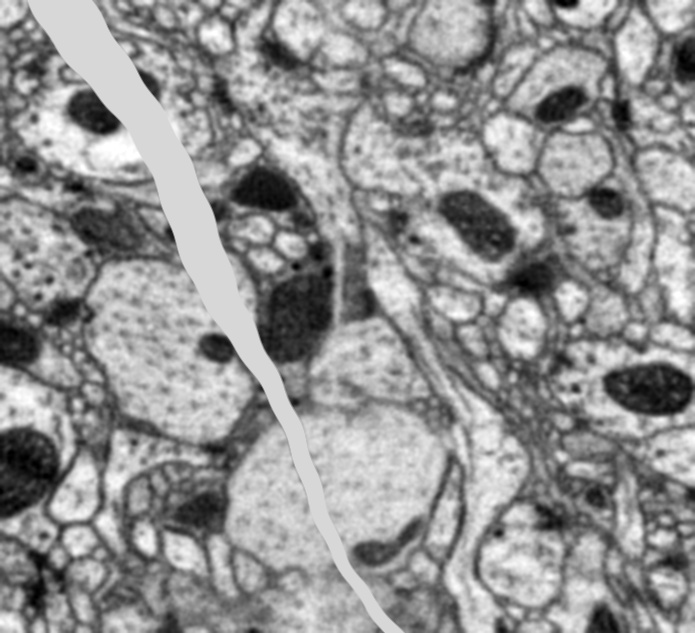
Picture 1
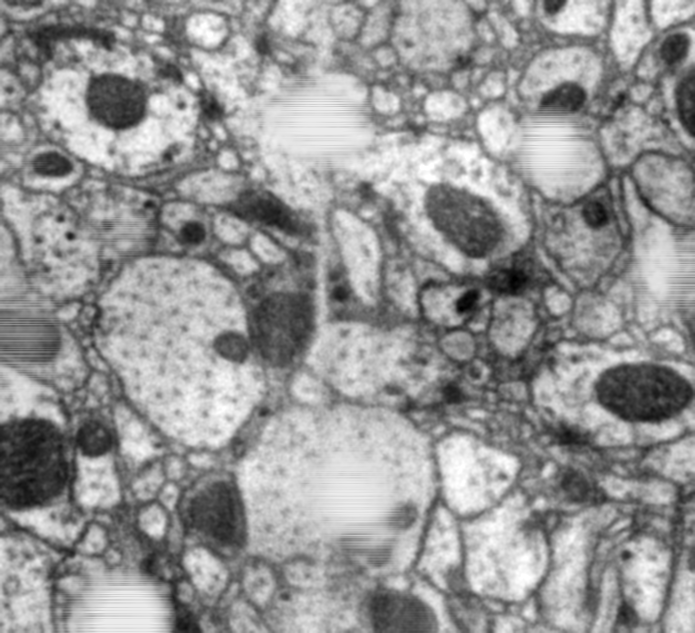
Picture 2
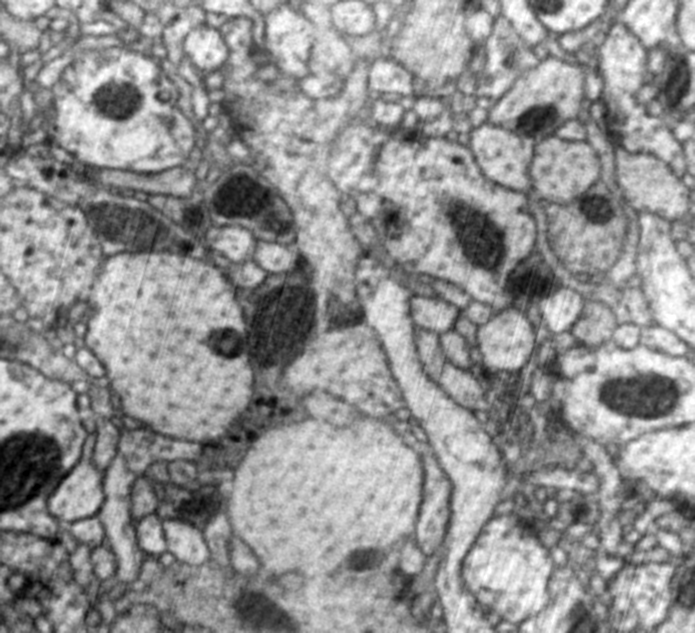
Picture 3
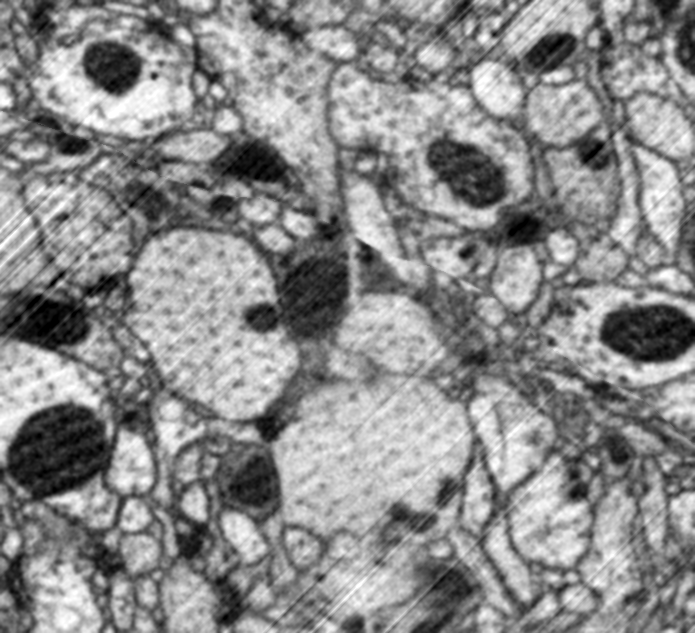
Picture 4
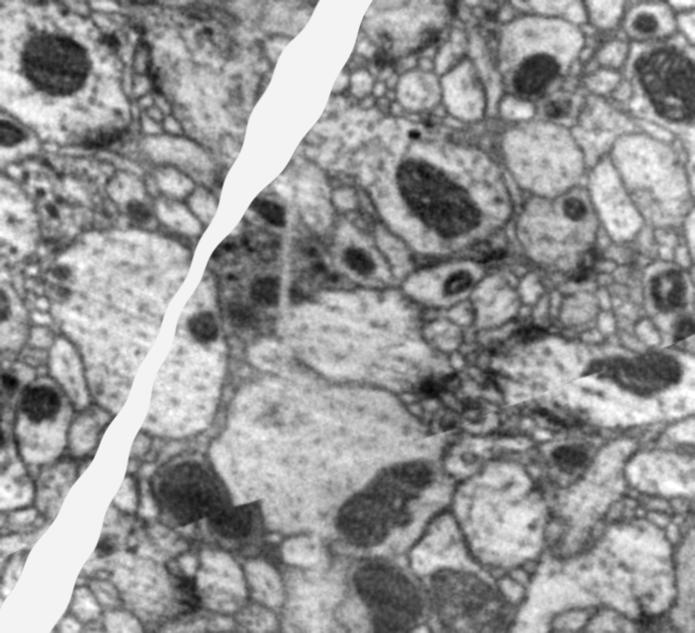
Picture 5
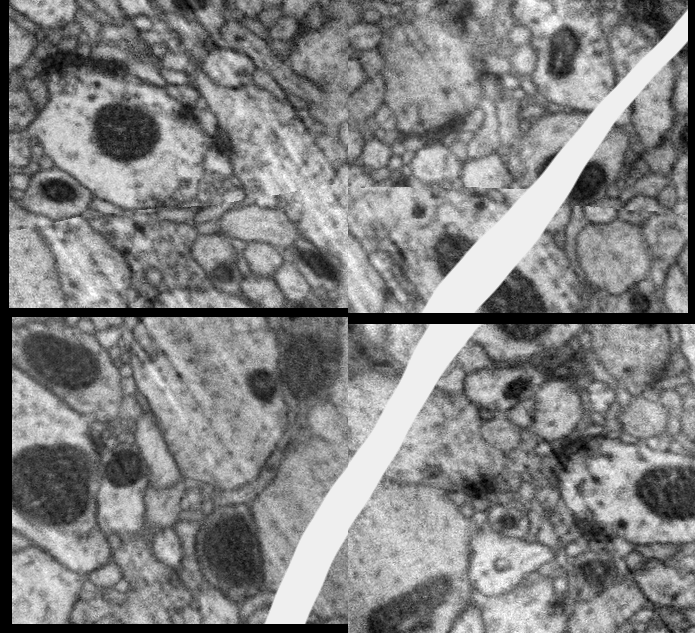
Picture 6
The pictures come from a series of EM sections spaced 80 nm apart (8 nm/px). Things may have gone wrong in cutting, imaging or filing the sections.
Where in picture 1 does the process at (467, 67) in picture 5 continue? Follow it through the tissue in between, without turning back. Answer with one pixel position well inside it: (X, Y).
(516, 143)

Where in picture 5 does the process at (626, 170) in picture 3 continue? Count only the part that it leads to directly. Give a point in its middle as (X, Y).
(661, 188)

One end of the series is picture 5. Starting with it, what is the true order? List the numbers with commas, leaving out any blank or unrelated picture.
5, 6, 2, 4, 1, 3

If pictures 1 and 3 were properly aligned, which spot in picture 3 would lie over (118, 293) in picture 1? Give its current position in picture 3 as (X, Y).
(127, 288)

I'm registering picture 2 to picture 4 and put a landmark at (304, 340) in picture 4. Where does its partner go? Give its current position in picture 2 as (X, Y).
(269, 369)

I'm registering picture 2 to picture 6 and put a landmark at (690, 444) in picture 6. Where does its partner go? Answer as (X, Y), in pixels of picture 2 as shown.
(651, 341)

